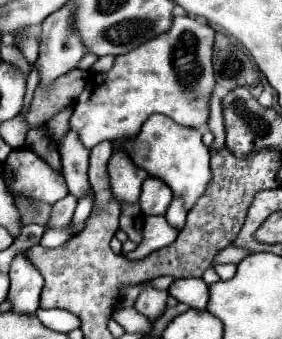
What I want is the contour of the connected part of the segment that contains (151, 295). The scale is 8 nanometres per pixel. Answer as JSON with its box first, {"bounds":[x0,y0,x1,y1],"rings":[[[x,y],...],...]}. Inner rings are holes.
{"bounds":[134,282,168,320],"rings":[[[142,282],[142,292],[134,304],[134,308],[148,316],[150,320],[156,320],[164,308],[166,308],[166,298],[168,298],[168,292],[166,290],[156,290],[154,286],[150,286],[150,282]]]}

